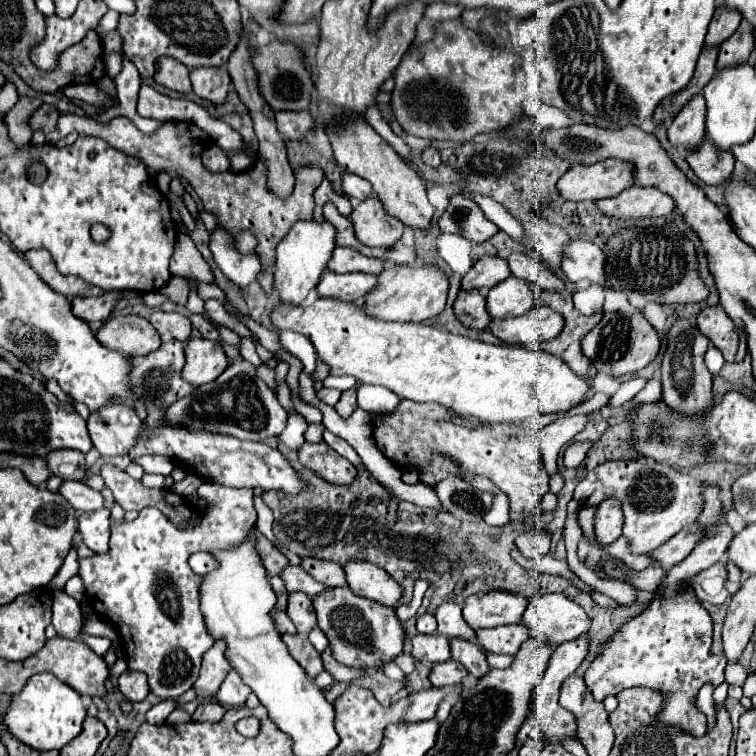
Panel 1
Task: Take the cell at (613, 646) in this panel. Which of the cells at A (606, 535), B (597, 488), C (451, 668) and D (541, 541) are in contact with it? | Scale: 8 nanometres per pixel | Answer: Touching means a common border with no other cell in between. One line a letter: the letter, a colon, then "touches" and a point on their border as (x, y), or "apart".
A: apart
B: touches (701, 503)
C: apart
D: apart

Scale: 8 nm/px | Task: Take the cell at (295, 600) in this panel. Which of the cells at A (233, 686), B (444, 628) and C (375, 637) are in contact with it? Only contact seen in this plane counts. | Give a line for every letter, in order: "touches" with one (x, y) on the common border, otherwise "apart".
A: apart
B: apart
C: touches (315, 612)

